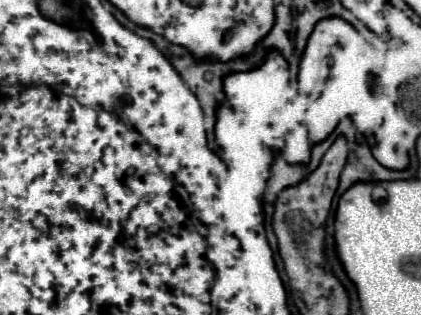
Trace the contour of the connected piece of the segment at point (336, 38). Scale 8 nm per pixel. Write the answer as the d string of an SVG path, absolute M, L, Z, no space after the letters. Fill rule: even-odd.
M323 19L317 23L313 35L309 37L307 49L303 53L301 65L299 65L299 103L301 103L301 117L303 117L303 125L307 129L307 135L311 139L311 145L317 145L321 141L325 141L335 127L339 125L339 121L347 115L349 105L357 105L355 101L361 99L361 87L367 79L369 73L375 75L375 57L373 57L373 49L369 43L363 43L363 37L343 19Z

